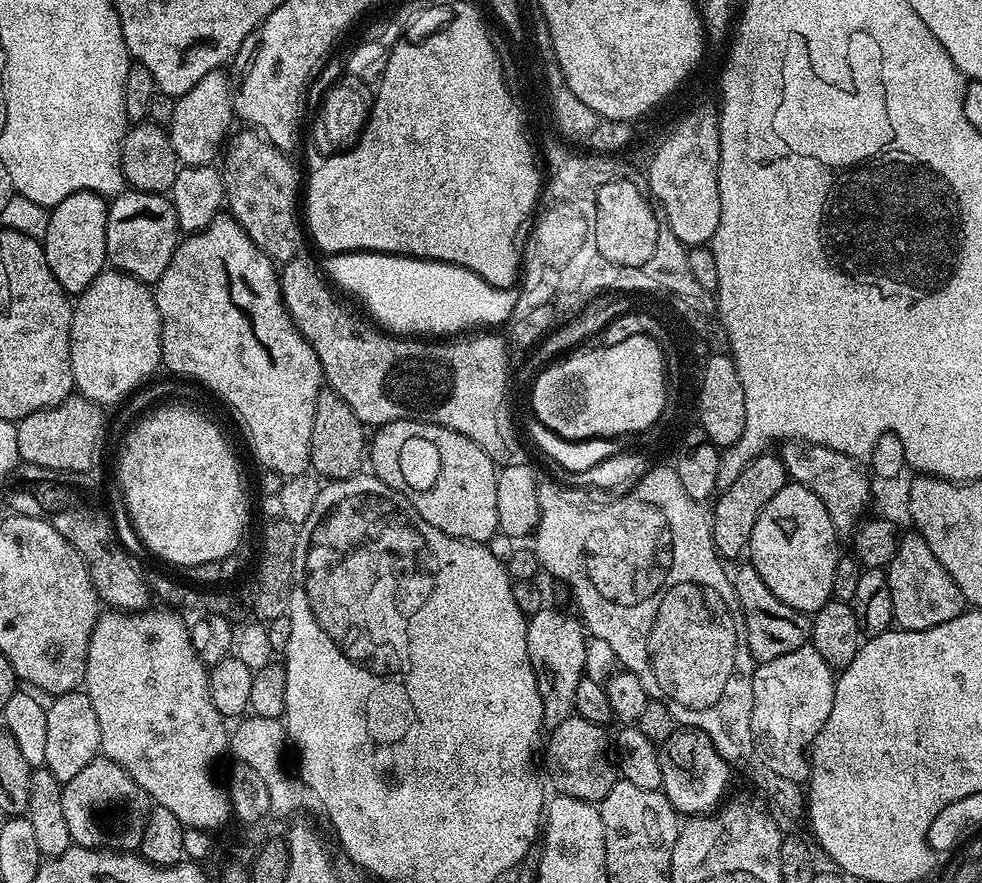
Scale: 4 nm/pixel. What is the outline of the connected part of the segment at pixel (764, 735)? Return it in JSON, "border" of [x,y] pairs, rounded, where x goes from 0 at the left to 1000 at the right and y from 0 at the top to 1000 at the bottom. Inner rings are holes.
{"border":[[[826,732],[813,736],[804,736],[804,741],[796,741],[796,745],[788,745],[784,750],[774,752],[768,763],[768,809],[766,810],[766,838],[770,843],[769,855],[773,864],[783,870],[796,881],[804,881],[804,886],[818,889],[825,878],[825,848],[830,844],[837,822],[841,822],[841,813],[845,813],[845,800],[849,800],[849,781],[851,766],[849,759],[841,750],[837,750],[837,741]]]}

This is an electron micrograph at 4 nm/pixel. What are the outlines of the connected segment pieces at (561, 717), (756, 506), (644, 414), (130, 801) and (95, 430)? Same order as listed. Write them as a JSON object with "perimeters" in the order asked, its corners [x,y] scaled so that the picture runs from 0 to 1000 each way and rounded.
{"perimeters":[[[[556,686],[548,691],[548,695],[538,699],[536,736],[540,741],[540,754],[544,754],[548,786],[552,786],[554,823],[558,827],[584,811],[587,804],[585,786],[589,783],[589,775],[596,770],[597,712],[586,696],[582,698]]],[[[775,514],[769,516],[759,530],[747,541],[747,546],[736,554],[728,563],[727,570],[723,575],[723,588],[725,590],[725,613],[729,619],[730,626],[734,631],[749,630],[759,624],[764,614],[764,600],[772,587],[772,582],[796,555],[798,549],[803,547],[802,535],[793,515],[782,516],[786,514]]],[[[647,381],[629,387],[629,392],[600,393],[598,398],[588,398],[559,411],[541,431],[542,470],[578,498],[634,496],[638,489],[664,485],[679,451],[675,396],[668,386]]],[[[103,854],[88,867],[88,872],[64,884],[63,891],[63,918],[76,959],[133,966],[142,961],[157,912],[149,895],[145,895],[145,890],[141,890],[124,867]]],[[[74,446],[53,462],[44,462],[31,469],[16,480],[19,520],[24,525],[33,525],[53,537],[77,537],[90,535],[102,521],[102,511],[106,507],[106,467],[103,459],[86,448]]]]}

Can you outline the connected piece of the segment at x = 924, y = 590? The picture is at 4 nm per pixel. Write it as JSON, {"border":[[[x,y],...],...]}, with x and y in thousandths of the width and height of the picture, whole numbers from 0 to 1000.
{"border":[[[925,600],[922,607],[920,604],[915,608],[902,647],[906,659],[906,678],[910,682],[908,700],[920,715],[934,716],[951,709],[959,709],[959,704],[967,704],[967,700],[976,700],[984,692],[984,681],[980,668],[976,668],[971,655],[967,655],[967,650],[963,650],[959,636],[955,636],[955,632],[951,632],[947,618],[943,618],[943,609],[939,609],[936,602]]]}

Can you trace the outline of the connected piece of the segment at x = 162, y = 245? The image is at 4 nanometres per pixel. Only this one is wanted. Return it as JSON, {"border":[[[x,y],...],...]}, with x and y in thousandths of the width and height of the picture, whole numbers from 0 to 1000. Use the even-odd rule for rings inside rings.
{"border":[[[127,215],[117,223],[110,233],[110,250],[108,251],[108,288],[109,298],[119,308],[127,308],[137,317],[155,324],[169,310],[169,301],[173,301],[173,292],[177,288],[184,266],[183,253],[174,225],[162,217],[141,217]]]}

